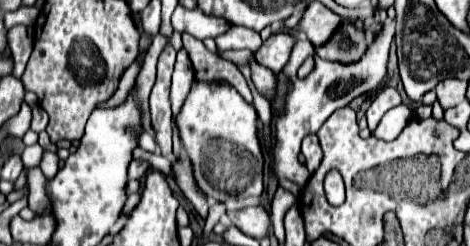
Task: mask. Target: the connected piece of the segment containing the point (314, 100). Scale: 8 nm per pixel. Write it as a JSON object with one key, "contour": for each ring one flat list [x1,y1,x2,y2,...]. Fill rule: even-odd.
{"contour":[[385,22,383,28,375,34,373,42,369,44,369,48,365,50,363,58,351,64,343,64,343,62,331,62,331,60,323,60,317,56,315,46,309,42,309,38,305,34,297,34,297,44,293,46,293,56,289,60,289,64,285,66,285,74,291,78,291,92,285,98,283,104,283,114,279,116,277,110,273,108,273,118,275,118,275,134,277,134,277,146,275,146,275,174,277,178,287,176,289,180,297,182,299,186,305,186,311,178,309,170,305,164,299,162,299,150,301,150,301,140,307,134,315,134,321,124,329,118,329,114,333,114,337,108,347,106,353,98,377,90,383,82,383,78,387,76,387,60,389,60,389,46,393,42,395,36,395,22],[307,58,315,60,315,68,307,78,297,78,297,68,299,64,303,64]]}

